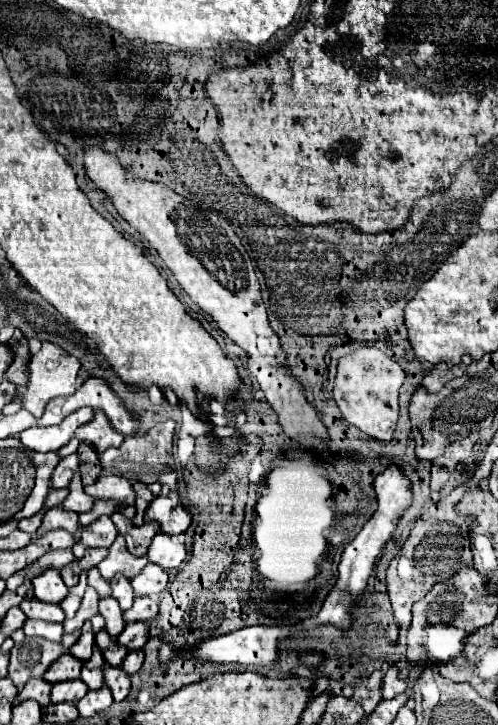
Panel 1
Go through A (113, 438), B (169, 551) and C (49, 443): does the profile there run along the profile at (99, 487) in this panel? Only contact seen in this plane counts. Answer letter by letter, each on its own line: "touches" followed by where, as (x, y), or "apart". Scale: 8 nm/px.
A: apart
B: apart
C: apart

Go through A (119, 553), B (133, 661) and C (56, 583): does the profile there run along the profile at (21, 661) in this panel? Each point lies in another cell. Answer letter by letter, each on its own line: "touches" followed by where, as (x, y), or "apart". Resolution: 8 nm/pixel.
A: apart
B: apart
C: apart

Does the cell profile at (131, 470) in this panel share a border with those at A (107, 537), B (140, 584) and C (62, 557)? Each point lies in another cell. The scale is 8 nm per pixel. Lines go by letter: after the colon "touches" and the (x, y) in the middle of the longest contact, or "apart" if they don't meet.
A: apart
B: apart
C: apart

